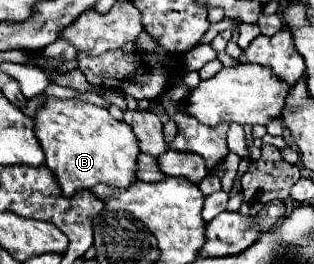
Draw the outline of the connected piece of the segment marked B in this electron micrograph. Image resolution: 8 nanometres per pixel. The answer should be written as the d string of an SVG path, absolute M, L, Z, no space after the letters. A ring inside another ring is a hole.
M48 96L46 104L38 108L34 132L46 154L46 166L56 174L64 196L74 196L78 190L86 190L96 184L108 184L112 188L126 188L138 180L136 178L136 170L138 170L136 166L138 166L138 154L140 154L138 138L134 138L134 132L130 130L126 122L112 118L108 110L102 106L86 104L80 100L58 100L58 98Z

